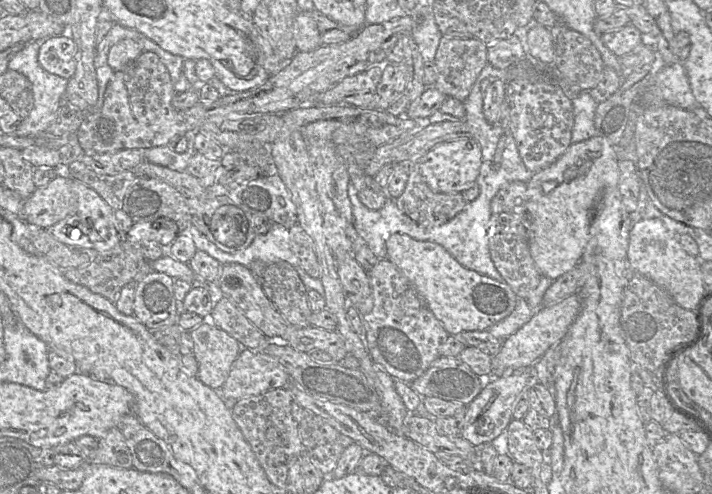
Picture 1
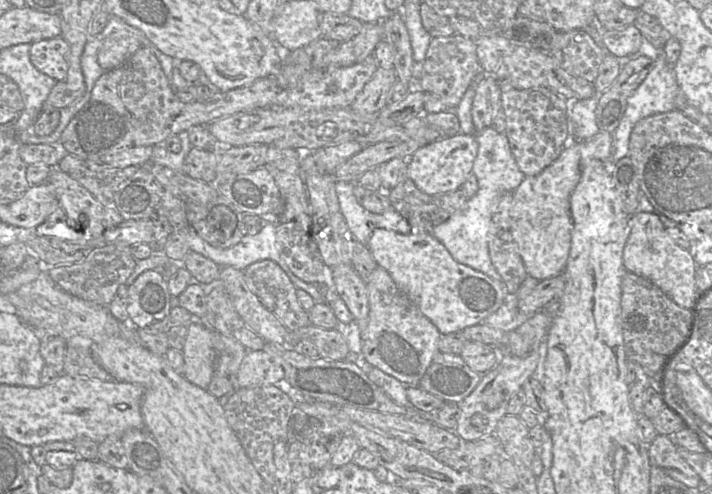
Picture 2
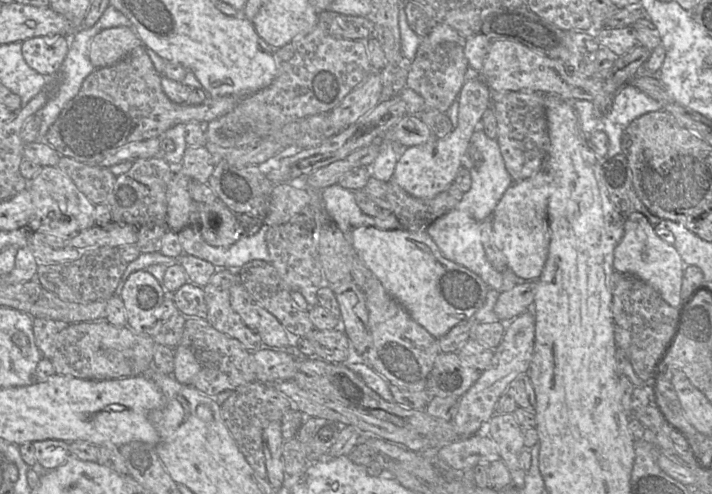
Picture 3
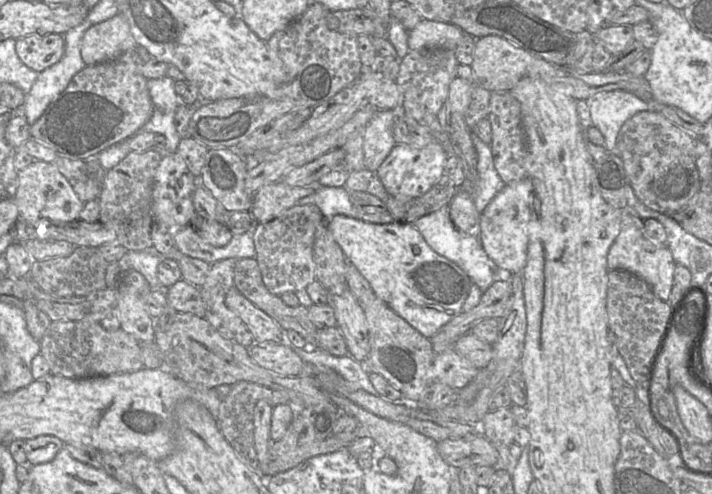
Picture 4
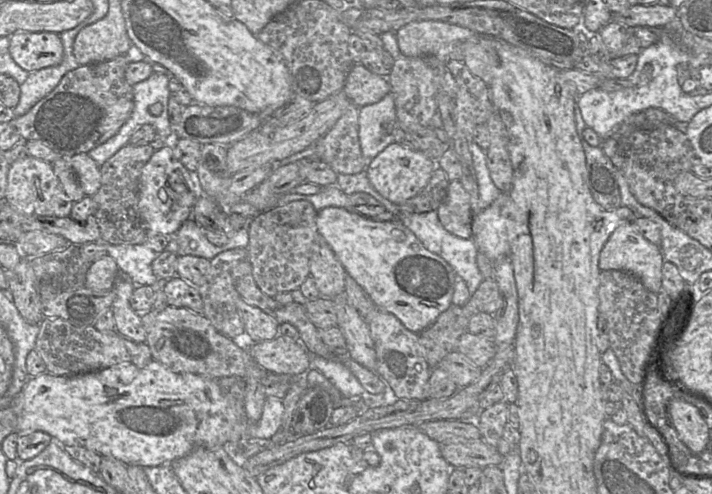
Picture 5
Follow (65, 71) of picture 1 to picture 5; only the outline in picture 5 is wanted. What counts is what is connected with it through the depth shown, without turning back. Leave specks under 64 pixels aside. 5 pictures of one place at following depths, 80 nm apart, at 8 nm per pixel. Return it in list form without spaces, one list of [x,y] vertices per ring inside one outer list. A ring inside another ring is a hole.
[[[16,32],[9,37],[9,53],[18,66],[31,73],[59,65],[63,45],[55,33]]]

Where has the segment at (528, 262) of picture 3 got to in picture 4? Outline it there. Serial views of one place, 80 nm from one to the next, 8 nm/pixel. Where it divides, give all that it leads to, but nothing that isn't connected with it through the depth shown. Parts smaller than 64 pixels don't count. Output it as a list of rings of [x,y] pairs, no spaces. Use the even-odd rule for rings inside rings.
[[[524,178],[506,185],[479,215],[480,244],[487,256],[503,273],[520,275],[527,262],[527,225],[532,213],[534,189],[532,182]]]

